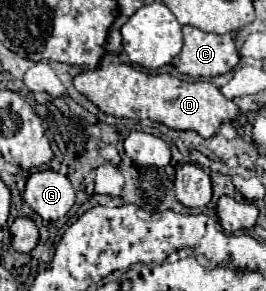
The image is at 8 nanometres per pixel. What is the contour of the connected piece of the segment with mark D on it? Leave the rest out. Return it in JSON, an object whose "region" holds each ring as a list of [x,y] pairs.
{"region":[[[106,52],[96,70],[84,70],[72,82],[104,114],[116,118],[150,118],[174,130],[196,130],[204,138],[210,138],[222,122],[232,122],[240,112],[212,82],[184,82],[170,74],[146,74],[120,62],[120,56],[114,52]]]}

